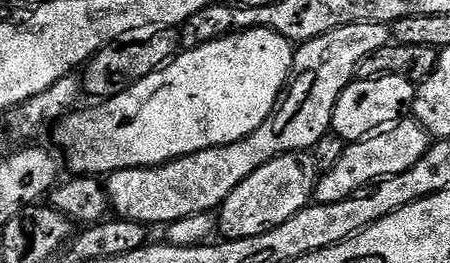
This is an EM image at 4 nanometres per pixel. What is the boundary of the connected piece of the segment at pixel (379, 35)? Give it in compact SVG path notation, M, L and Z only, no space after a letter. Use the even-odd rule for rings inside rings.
M364 22L363 24L347 24L346 26L340 26L335 28L331 32L327 32L323 36L315 36L315 40L307 40L300 43L296 47L293 55L293 73L287 83L287 89L282 93L277 107L271 112L271 116L267 116L267 120L263 120L263 124L259 124L259 128L255 128L255 132L251 132L243 140L239 140L235 144L227 144L226 146L216 146L215 148L207 148L203 152L195 152L194 154L188 154L182 158L172 158L169 162L165 162L161 166L139 166L137 168L123 168L122 170L116 170L115 173L108 175L104 179L105 191L109 196L109 205L112 213L119 218L130 218L132 222L140 222L142 226L146 228L152 228L162 222L162 224L168 224L175 220L183 220L187 216L195 216L196 214L207 214L216 211L220 207L221 203L227 200L227 196L231 196L231 192L235 188L239 188L239 184L243 184L243 180L247 180L247 176L251 176L251 172L255 172L255 168L263 168L263 164L267 164L271 160L275 160L281 154L295 154L298 152L312 151L314 144L319 141L322 136L330 133L333 124L333 113L335 112L335 104L339 100L339 96L346 88L349 87L350 82L354 81L357 65L359 60L363 60L363 56L367 56L371 52L375 52L375 48L383 48L388 46L391 41L391 30L386 23L383 22Z

